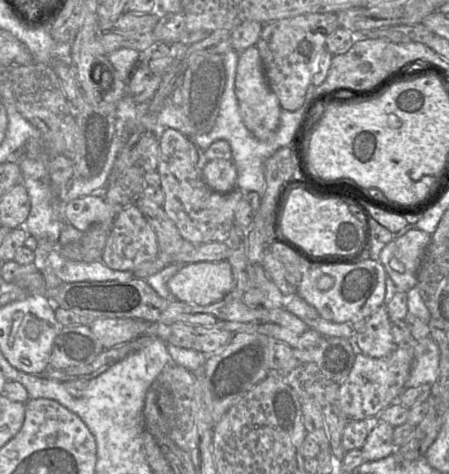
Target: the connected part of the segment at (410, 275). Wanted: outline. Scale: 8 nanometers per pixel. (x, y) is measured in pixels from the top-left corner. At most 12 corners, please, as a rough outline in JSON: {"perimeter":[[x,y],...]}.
{"perimeter":[[411,229],[382,249],[379,261],[396,291],[417,285],[430,240]]}

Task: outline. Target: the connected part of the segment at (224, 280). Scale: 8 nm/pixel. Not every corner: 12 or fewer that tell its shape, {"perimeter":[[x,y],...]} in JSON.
{"perimeter":[[228,260],[187,263],[167,286],[208,306],[233,289]]}

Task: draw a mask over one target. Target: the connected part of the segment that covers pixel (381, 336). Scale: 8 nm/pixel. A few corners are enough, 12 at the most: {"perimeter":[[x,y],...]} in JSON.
{"perimeter":[[387,304],[367,318],[355,335],[358,352],[384,357],[397,347]]}

